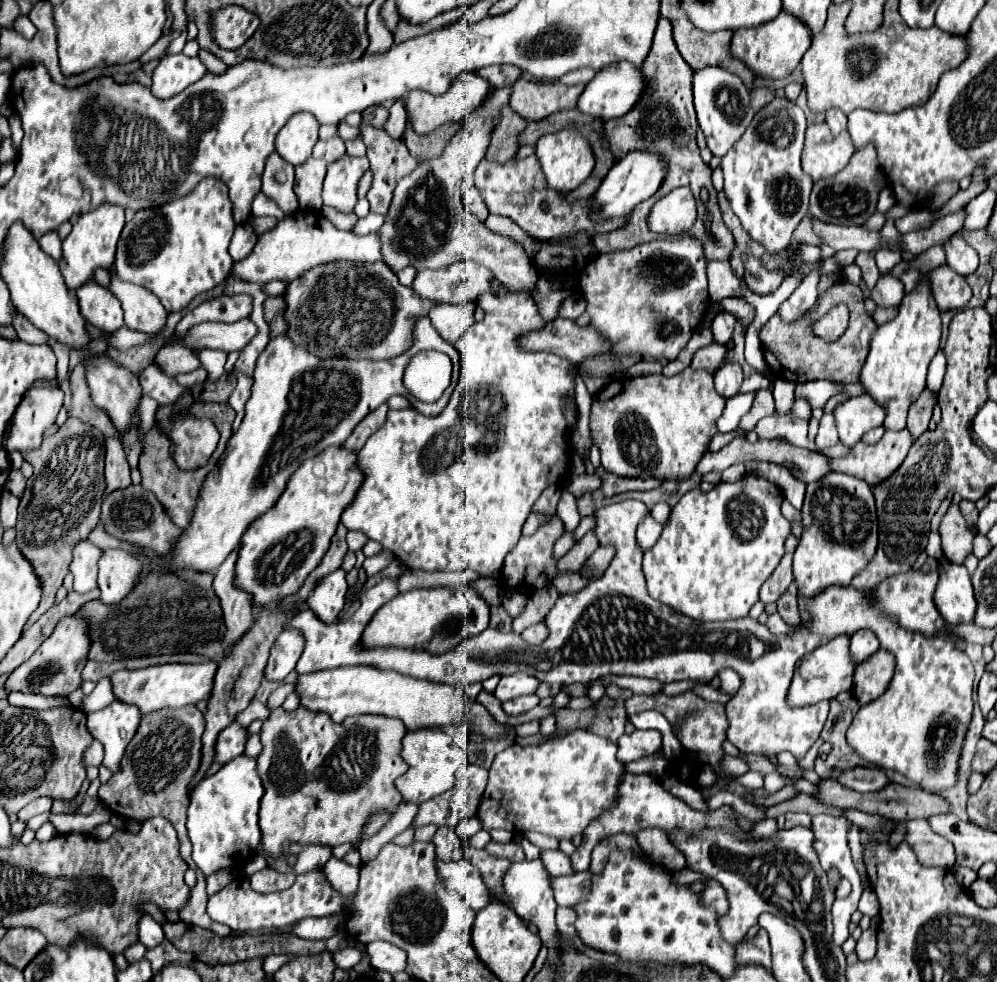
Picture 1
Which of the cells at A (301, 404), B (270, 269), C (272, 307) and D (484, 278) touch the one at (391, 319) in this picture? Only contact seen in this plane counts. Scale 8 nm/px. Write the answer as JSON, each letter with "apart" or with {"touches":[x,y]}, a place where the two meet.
{"A":{"touches":[355,359]},"B":{"touches":[335,260]},"C":{"touches":[284,314]},"D":{"touches":[421,296]}}

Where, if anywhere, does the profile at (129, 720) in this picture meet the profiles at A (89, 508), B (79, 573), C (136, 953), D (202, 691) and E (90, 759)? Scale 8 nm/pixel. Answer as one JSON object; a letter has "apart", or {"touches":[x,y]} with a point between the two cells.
{"A":"apart","B":"apart","C":"apart","D":{"touches":[130,703]},"E":{"touches":[103,748]}}

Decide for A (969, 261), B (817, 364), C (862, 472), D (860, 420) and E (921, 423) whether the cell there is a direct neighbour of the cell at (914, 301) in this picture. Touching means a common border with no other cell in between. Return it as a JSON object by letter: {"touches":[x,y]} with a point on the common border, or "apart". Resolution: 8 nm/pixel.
{"A":"apart","B":{"touches":[867,354]},"C":{"touches":[896,430]},"D":{"touches":[878,404]},"E":{"touches":[910,405]}}

